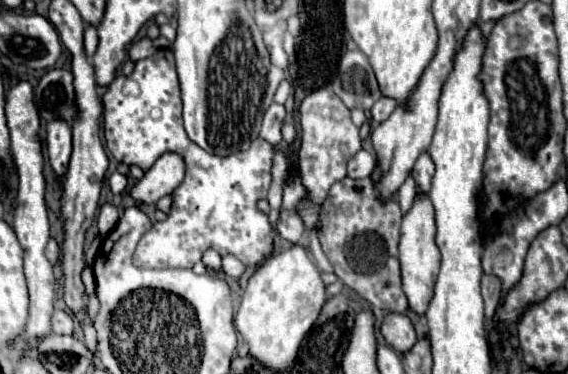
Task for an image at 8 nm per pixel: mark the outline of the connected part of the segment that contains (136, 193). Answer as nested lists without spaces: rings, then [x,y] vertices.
[[[165,153],[143,175],[143,179],[131,187],[131,197],[139,203],[157,203],[183,181],[183,175],[183,159],[177,153]]]

